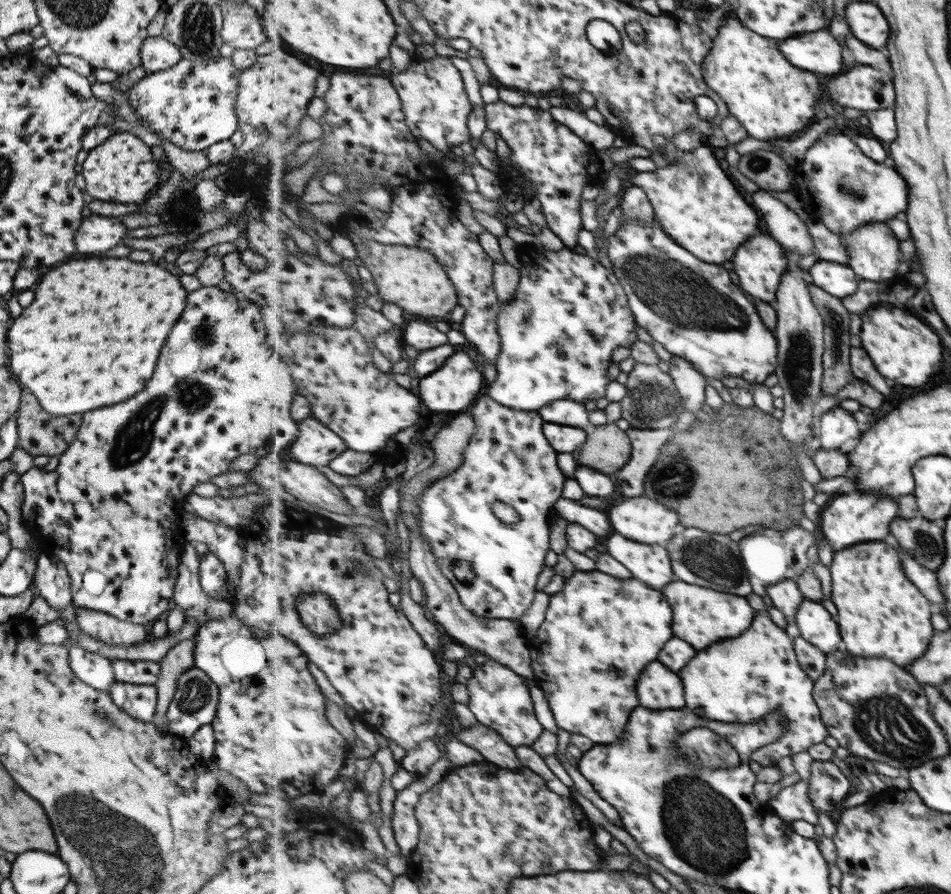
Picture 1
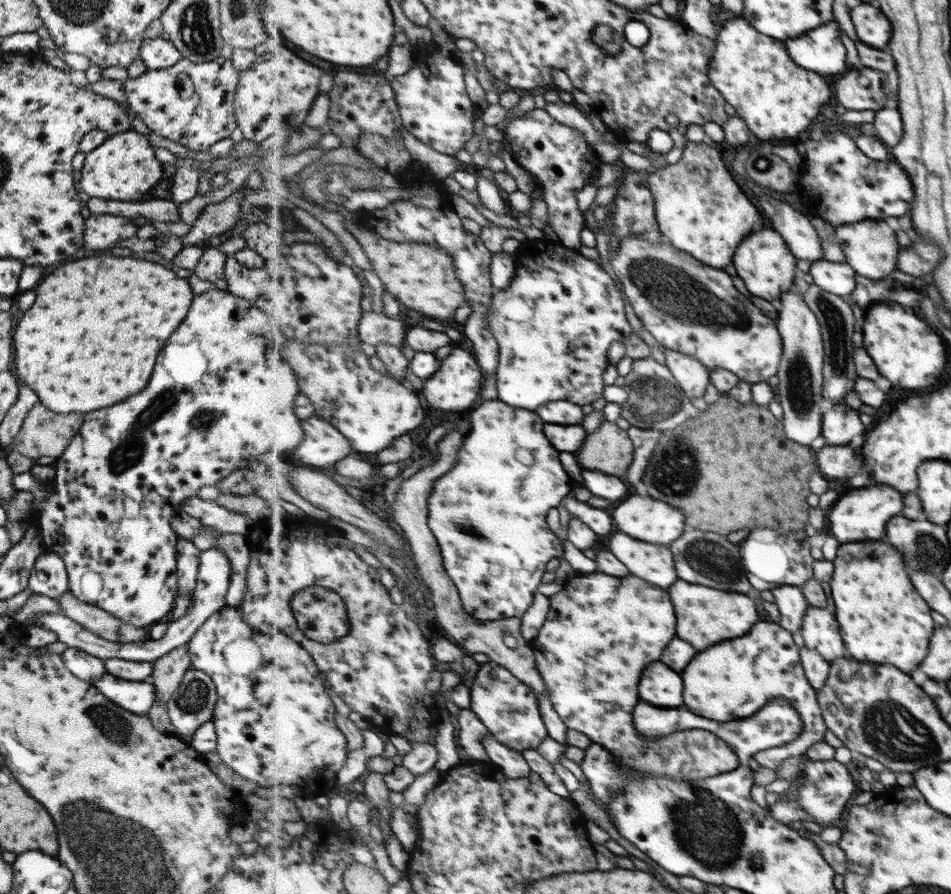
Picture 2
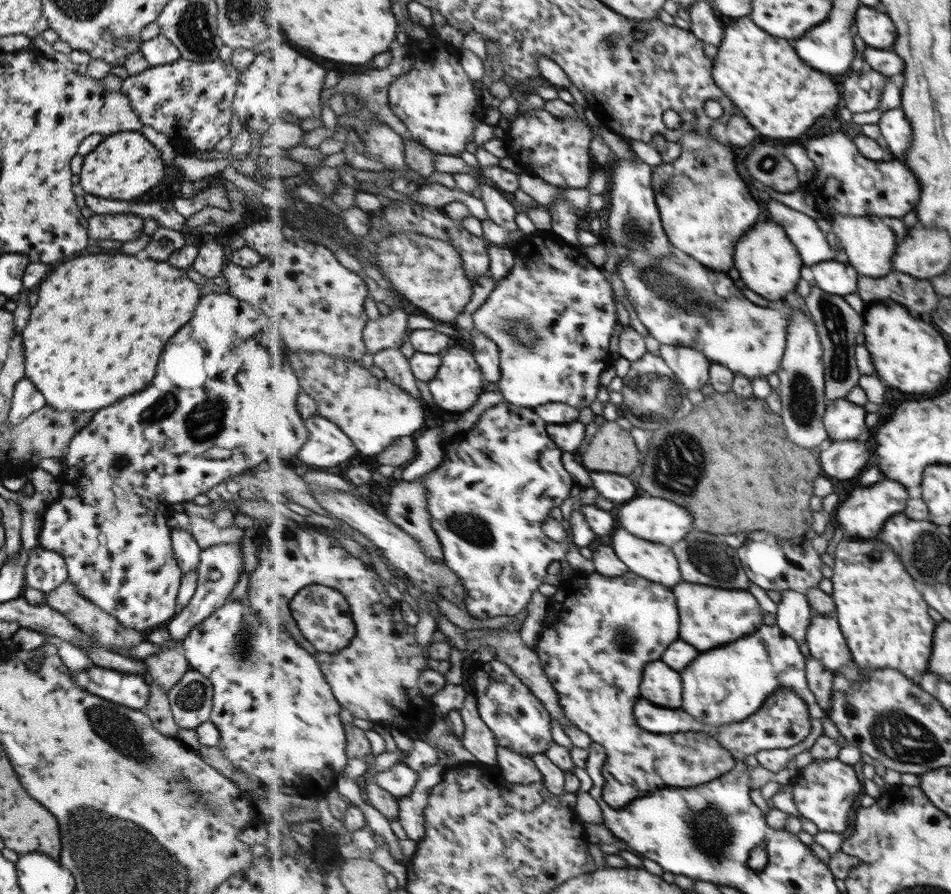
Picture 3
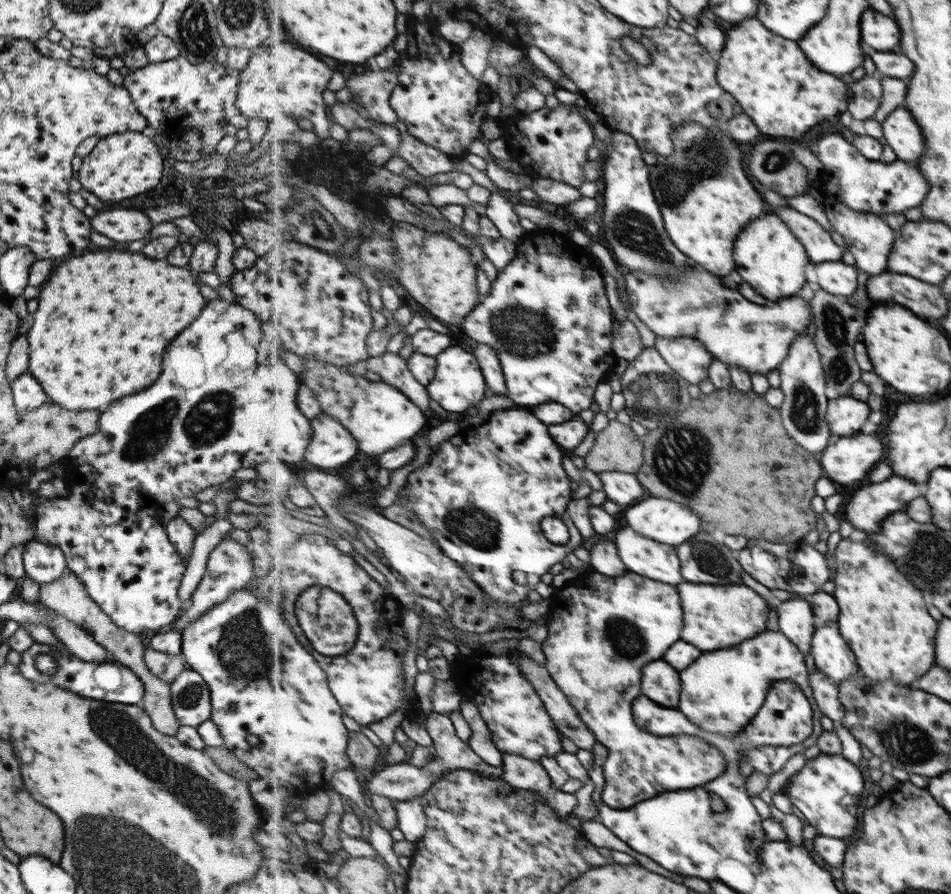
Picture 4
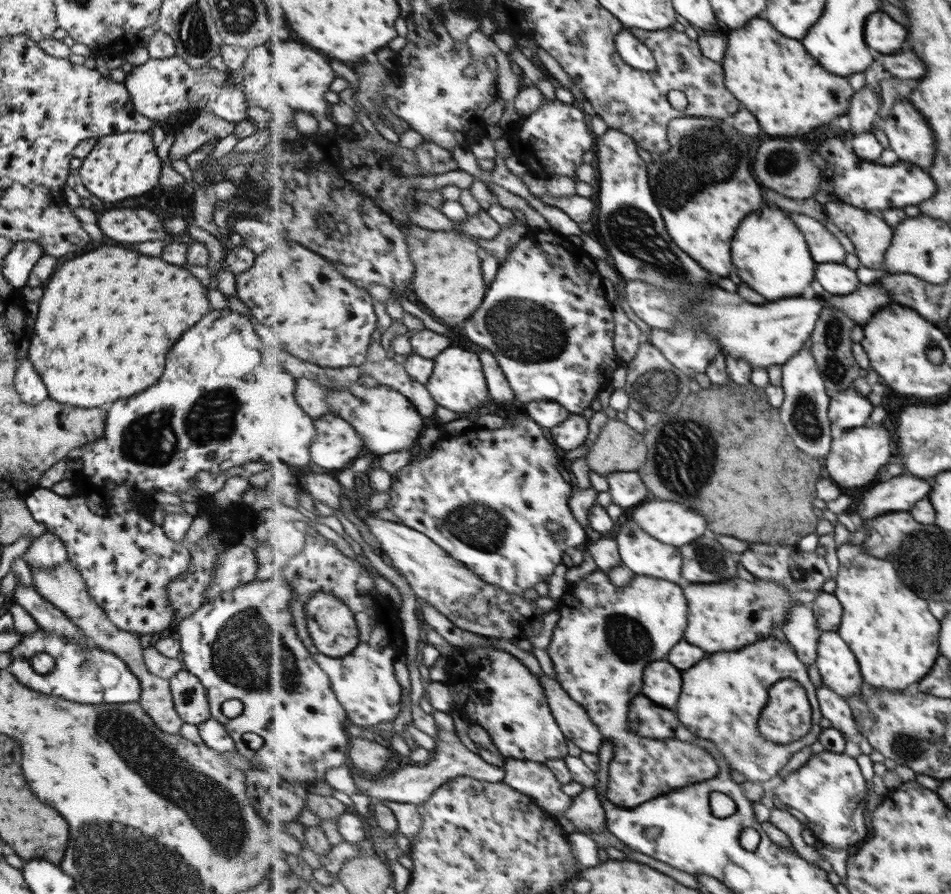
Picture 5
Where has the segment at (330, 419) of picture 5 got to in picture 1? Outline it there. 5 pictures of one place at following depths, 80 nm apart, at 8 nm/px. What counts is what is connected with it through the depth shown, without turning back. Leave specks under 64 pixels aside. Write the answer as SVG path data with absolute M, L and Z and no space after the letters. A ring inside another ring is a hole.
M313 416L300 421L299 428L298 439L285 450L297 462L329 467L335 456L341 456L347 450L343 438Z

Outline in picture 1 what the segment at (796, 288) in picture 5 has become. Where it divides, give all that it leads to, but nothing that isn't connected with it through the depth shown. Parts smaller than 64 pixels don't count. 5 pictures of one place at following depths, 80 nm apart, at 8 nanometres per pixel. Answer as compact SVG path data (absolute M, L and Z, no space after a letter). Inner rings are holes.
M761 234L737 250L735 268L741 276L741 286L749 294L773 302L777 300L781 278L789 268L789 258L771 234Z

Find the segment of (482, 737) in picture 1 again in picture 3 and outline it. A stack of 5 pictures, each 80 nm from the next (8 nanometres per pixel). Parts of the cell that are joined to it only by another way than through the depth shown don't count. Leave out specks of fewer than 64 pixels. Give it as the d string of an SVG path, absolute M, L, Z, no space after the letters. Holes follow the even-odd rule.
M497 746L498 774L510 783L529 785L543 781L543 774L537 770L535 761L513 750Z

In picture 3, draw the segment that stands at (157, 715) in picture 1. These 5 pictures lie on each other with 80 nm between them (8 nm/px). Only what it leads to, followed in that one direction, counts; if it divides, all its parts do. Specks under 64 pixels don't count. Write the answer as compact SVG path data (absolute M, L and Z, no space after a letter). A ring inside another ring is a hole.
M178 647L165 648L157 654L148 655L142 662L146 666L147 676L166 692L190 668Z

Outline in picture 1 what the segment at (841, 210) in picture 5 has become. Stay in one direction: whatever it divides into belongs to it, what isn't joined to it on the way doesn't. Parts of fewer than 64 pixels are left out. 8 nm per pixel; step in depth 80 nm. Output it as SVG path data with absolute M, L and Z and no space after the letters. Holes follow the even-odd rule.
M869 223L850 234L840 235L842 243L849 253L849 266L867 280L889 280L903 271L900 240L893 234L887 223Z

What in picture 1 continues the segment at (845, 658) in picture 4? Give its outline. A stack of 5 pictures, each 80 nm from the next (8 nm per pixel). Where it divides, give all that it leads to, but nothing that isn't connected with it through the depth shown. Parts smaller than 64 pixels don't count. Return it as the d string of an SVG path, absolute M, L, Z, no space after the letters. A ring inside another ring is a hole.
M805 598L798 607L796 626L805 640L813 643L826 655L837 651L844 640L839 632L839 623L833 620L831 612L820 602L810 598Z

